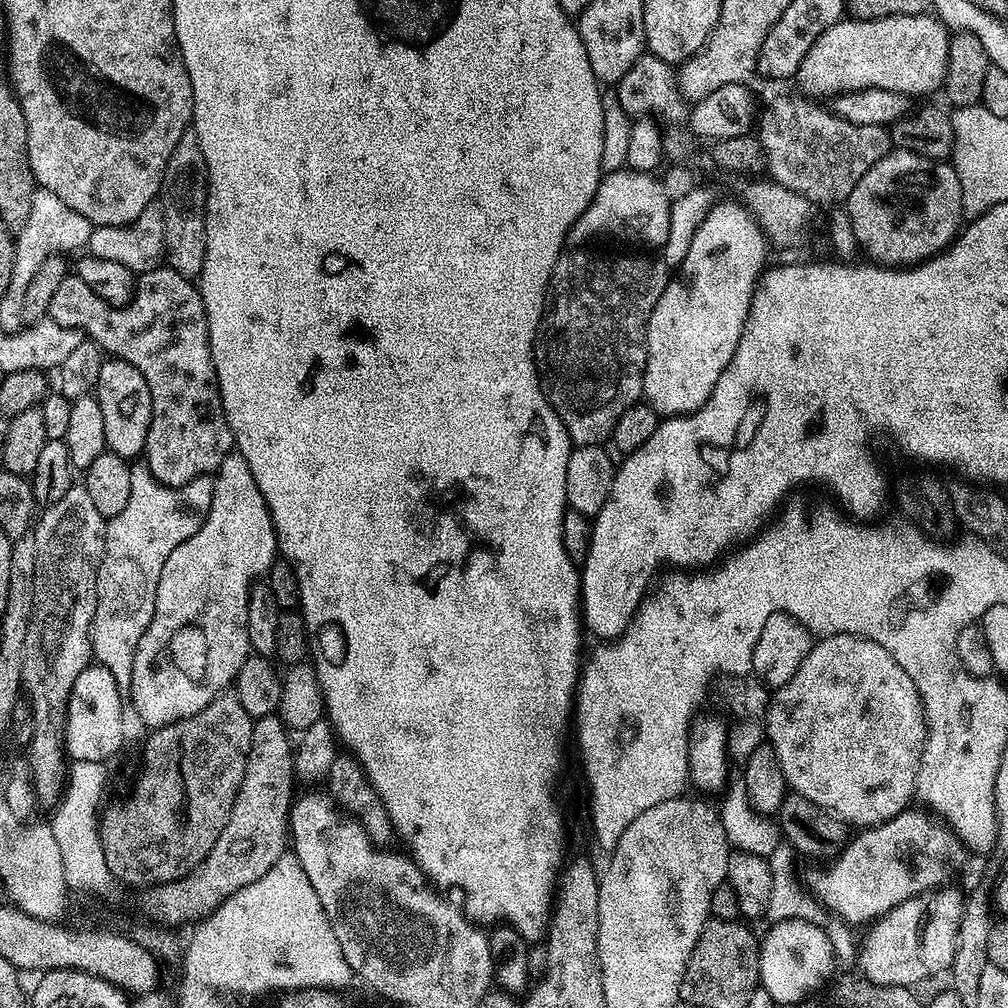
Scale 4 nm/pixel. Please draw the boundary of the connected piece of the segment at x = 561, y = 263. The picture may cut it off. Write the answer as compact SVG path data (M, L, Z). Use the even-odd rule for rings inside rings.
M588 250L565 251L559 258L552 271L552 283L550 285L550 303L546 308L546 315L542 320L542 327L538 332L538 339L534 345L534 355L536 357L536 371L540 373L540 382L544 390L544 395L548 397L552 404L552 409L563 422L568 437L573 445L599 444L603 445L609 439L614 430L614 422L622 418L622 413L630 410L643 397L644 394L644 371L648 361L648 323L650 314L654 306L658 306L658 298L666 290L670 279L669 265L663 259L654 257L652 254L628 254L632 256L591 256Z

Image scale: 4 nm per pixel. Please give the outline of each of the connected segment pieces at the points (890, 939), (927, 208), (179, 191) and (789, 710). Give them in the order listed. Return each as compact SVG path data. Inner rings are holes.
M945 886L932 892L924 892L920 896L908 899L894 907L869 927L870 931L858 954L858 968L861 977L877 986L905 986L917 987L924 982L952 967L954 950L957 949L958 930L961 926L962 910L964 909L963 891L954 890L955 887Z
M891 150L874 163L874 166L858 179L857 186L847 198L846 207L856 235L856 243L862 252L868 255L865 257L889 268L915 266L945 251L956 239L965 219L962 190L956 169L951 163L931 160L903 150Z
M189 130L178 138L158 197L164 211L164 250L167 267L189 278L199 277L206 258L206 210L208 209L208 167L195 131Z
M850 634L817 639L812 645L810 654L806 654L802 666L798 666L794 678L790 678L790 682L786 682L771 693L763 726L766 729L767 743L776 752L777 762L780 763L787 787L799 796L810 798L810 802L822 806L831 816L843 820L845 825L857 824L855 827L863 830L884 824L899 812L905 811L911 805L908 803L913 803L920 755L924 749L924 740L928 736L928 723L924 721L924 707L910 674L906 674L906 670L902 670L902 666L898 666L898 662L894 662L894 658L890 658L890 654L882 650L882 646L878 646L878 642Z

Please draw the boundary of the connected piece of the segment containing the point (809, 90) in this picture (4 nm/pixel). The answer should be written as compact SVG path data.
M935 15L887 16L873 20L845 18L830 26L830 30L826 30L826 34L822 34L822 38L818 38L810 50L806 50L806 58L802 58L802 66L798 66L794 80L800 83L799 91L808 98L835 98L843 92L867 88L890 90L909 98L928 96L931 92L939 93L943 89L949 54L950 29Z

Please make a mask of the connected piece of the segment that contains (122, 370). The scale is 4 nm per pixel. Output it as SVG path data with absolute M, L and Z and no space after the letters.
M115 358L105 359L102 370L98 374L98 382L94 389L98 406L102 406L102 419L106 425L107 451L125 458L136 458L146 446L146 434L152 421L152 399L150 386L146 386L146 378L130 362Z

